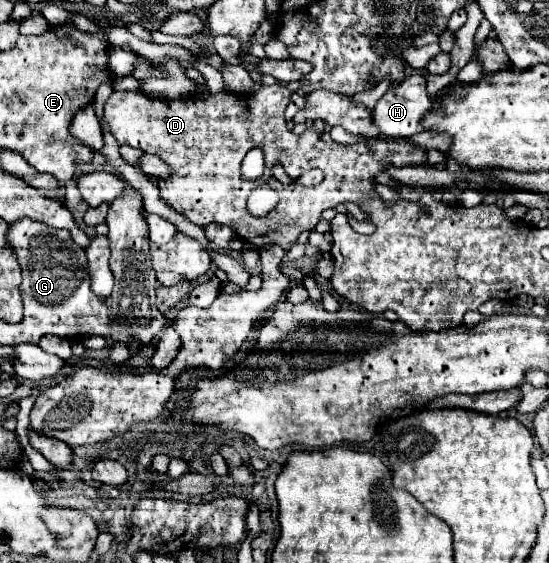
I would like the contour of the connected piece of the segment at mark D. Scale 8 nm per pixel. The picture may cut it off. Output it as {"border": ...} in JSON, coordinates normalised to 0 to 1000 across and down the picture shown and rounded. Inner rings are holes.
{"border":[[[499,149],[499,153],[477,153],[470,163],[452,167],[452,171],[426,171],[415,160],[401,163],[401,167],[386,167],[379,178],[350,178],[350,174],[332,174],[332,178],[281,178],[262,171],[255,160],[240,160],[240,163],[204,163],[200,178],[189,188],[189,202],[182,213],[186,227],[197,227],[204,234],[204,242],[219,252],[219,256],[233,256],[240,263],[255,263],[270,274],[284,274],[295,284],[302,284],[302,291],[313,298],[313,316],[306,323],[291,323],[291,341],[295,341],[295,355],[306,359],[317,373],[332,377],[346,394],[353,394],[357,401],[372,405],[375,398],[397,394],[397,398],[412,398],[419,401],[426,412],[434,412],[434,419],[441,426],[448,426],[452,433],[466,437],[466,440],[481,440],[488,433],[506,433],[517,444],[525,444],[525,437],[554,412],[554,409],[568,409],[579,391],[587,373],[594,369],[608,369],[623,359],[656,359],[659,345],[674,345],[681,341],[681,313],[696,306],[699,295],[714,291],[714,295],[740,295],[740,291],[776,291],[776,266],[740,256],[740,252],[714,252],[714,249],[674,249],[674,252],[656,252],[656,256],[638,256],[638,259],[619,259],[612,256],[601,238],[594,234],[576,234],[572,227],[557,231],[550,242],[532,238],[521,227],[521,213],[517,213],[517,195],[525,188],[525,174],[528,174],[528,160],[517,156],[514,149]],[[543,256],[554,256],[557,270],[576,263],[587,270],[587,291],[554,291],[554,306],[568,302],[568,298],[583,298],[590,306],[590,320],[587,327],[572,330],[572,334],[550,334],[550,345],[536,345],[536,348],[521,348],[521,355],[510,355],[506,366],[488,377],[485,384],[459,384],[448,373],[448,352],[455,348],[455,341],[466,334],[466,323],[444,323],[437,316],[437,288],[448,277],[448,270],[455,263],[477,263],[485,270],[503,270],[503,266],[543,266]]]}

